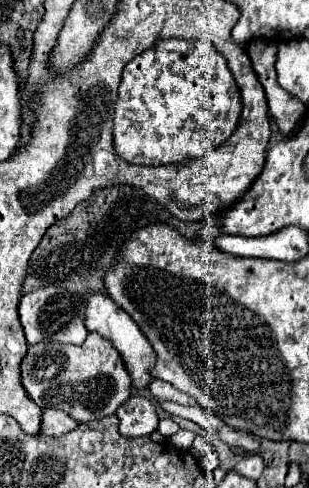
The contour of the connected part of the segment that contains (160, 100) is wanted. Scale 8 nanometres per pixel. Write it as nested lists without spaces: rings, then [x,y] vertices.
[[[157,41],[153,49],[125,65],[115,103],[115,151],[135,165],[167,165],[201,157],[229,139],[239,113],[239,87],[211,43]]]

